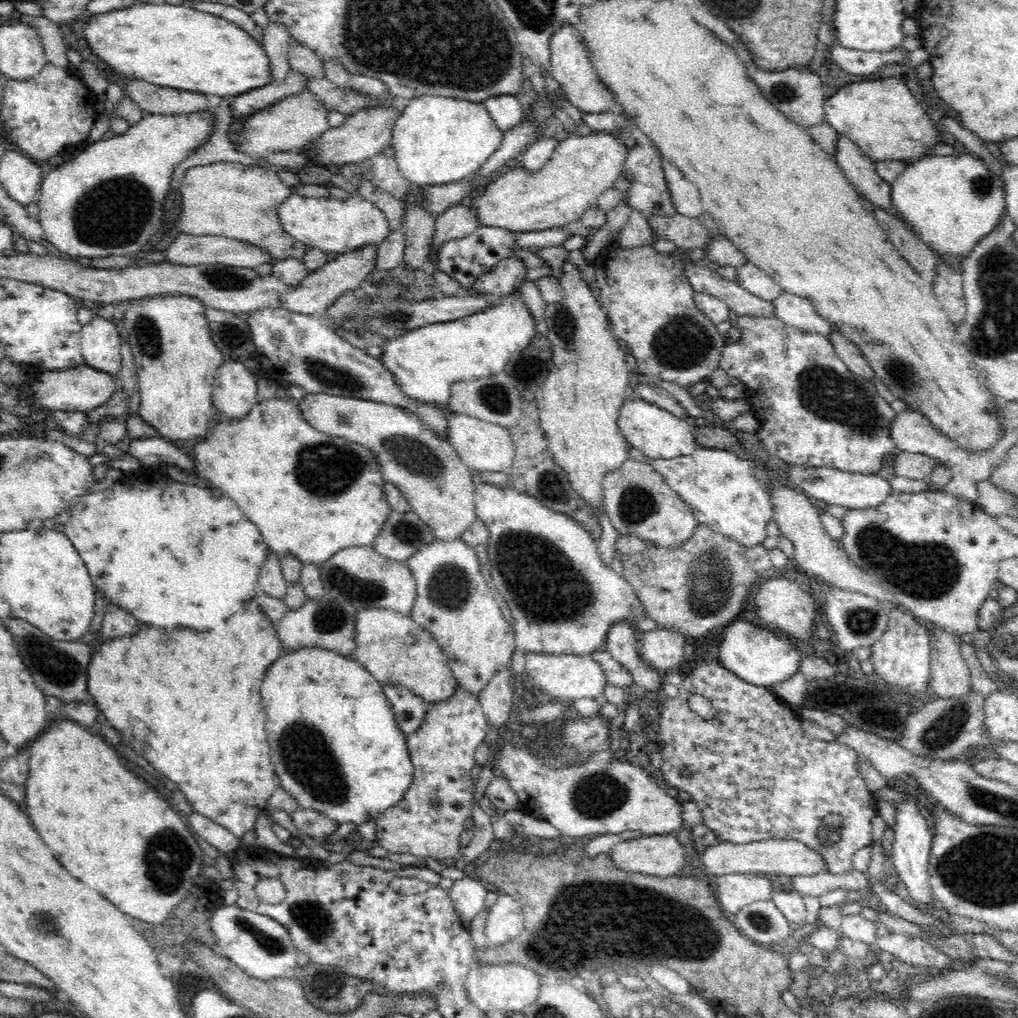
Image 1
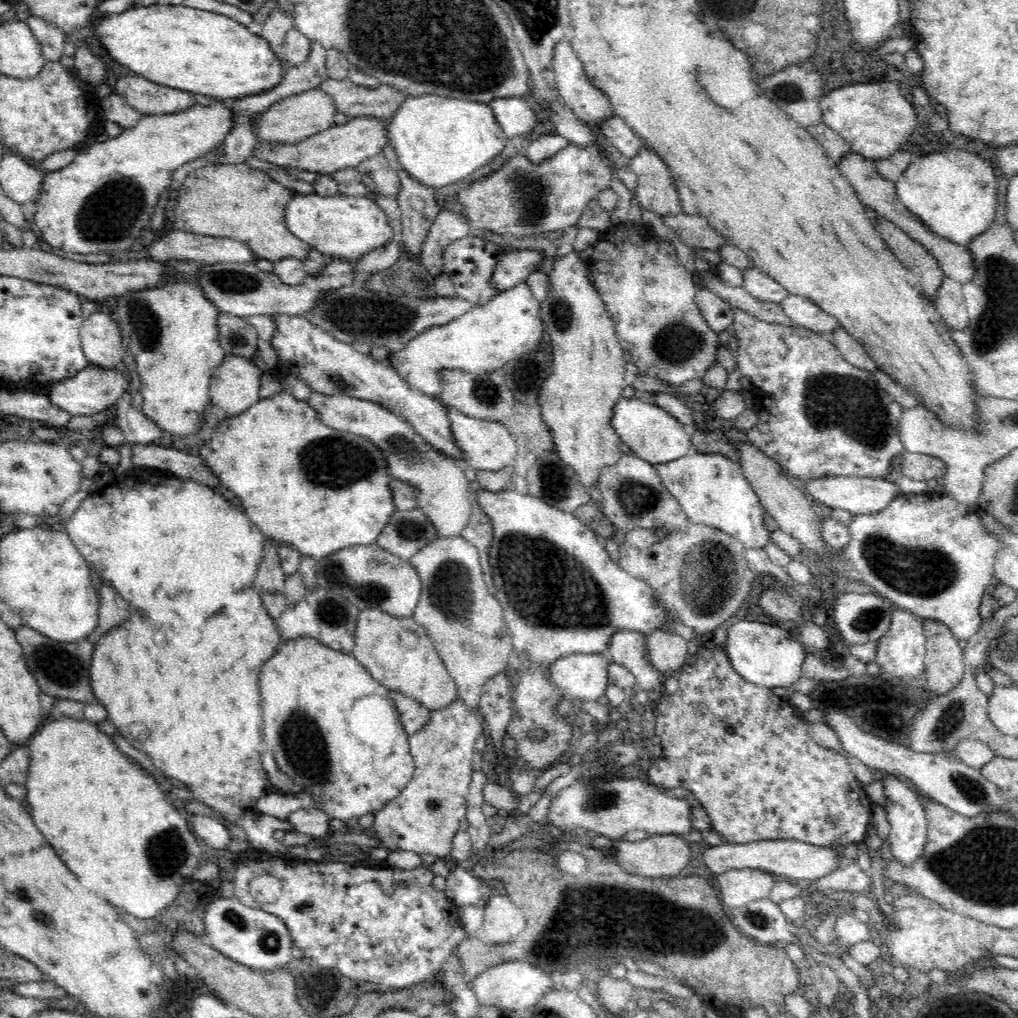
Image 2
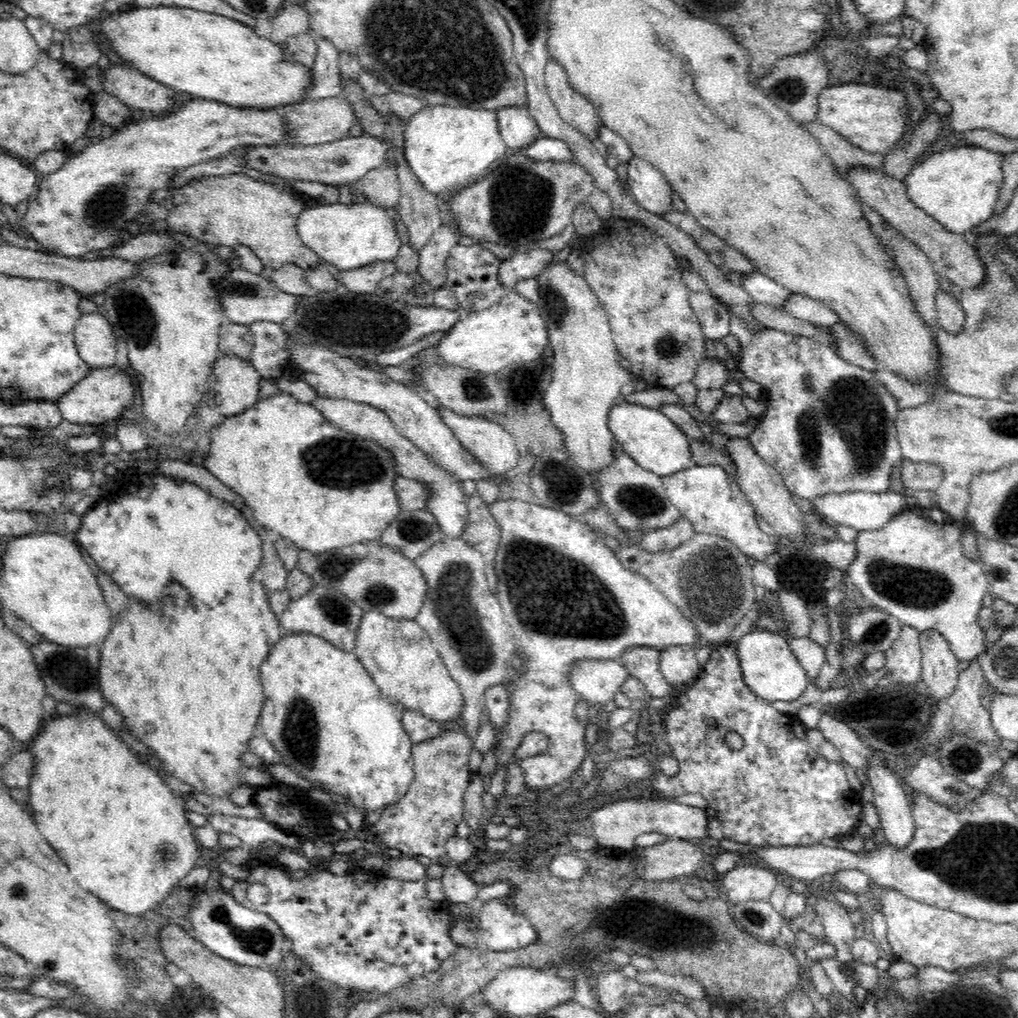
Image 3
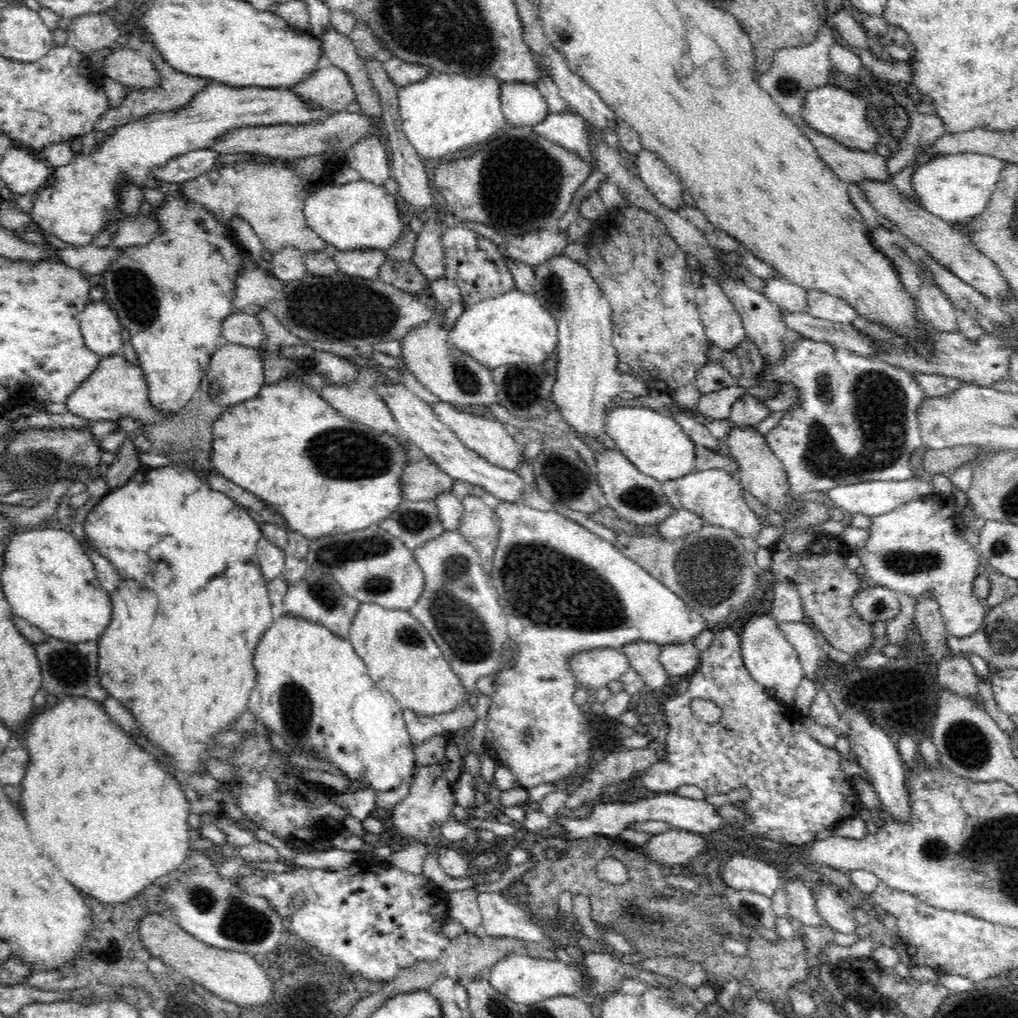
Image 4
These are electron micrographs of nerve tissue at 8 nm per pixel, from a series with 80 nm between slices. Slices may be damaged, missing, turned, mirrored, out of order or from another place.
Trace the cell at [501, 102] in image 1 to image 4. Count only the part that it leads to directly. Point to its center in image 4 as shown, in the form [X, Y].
[522, 104]

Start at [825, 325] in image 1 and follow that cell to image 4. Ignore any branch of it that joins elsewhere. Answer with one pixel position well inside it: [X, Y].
[821, 306]

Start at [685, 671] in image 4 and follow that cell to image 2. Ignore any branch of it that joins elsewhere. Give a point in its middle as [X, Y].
[666, 650]

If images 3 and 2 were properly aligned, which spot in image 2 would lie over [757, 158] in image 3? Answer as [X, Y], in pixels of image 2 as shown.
[763, 161]

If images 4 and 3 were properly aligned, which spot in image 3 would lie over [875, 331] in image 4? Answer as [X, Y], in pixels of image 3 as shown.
[859, 333]

